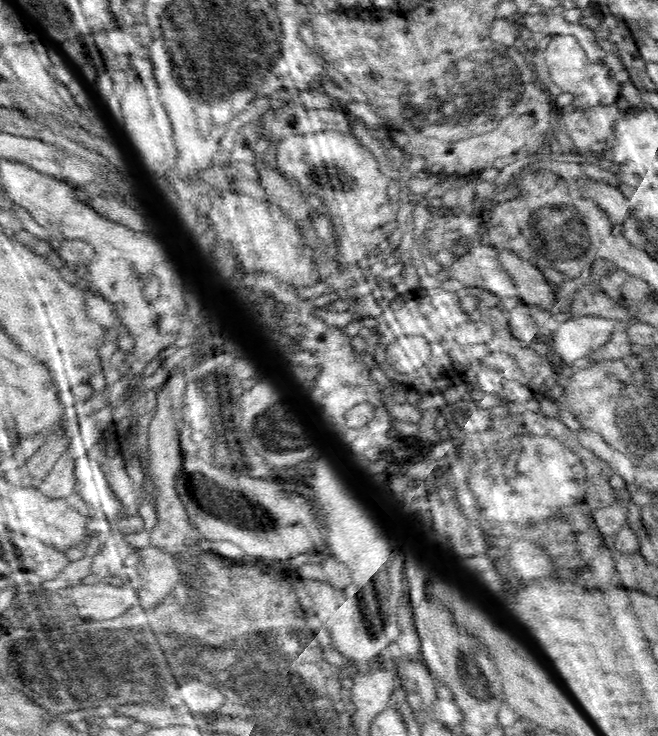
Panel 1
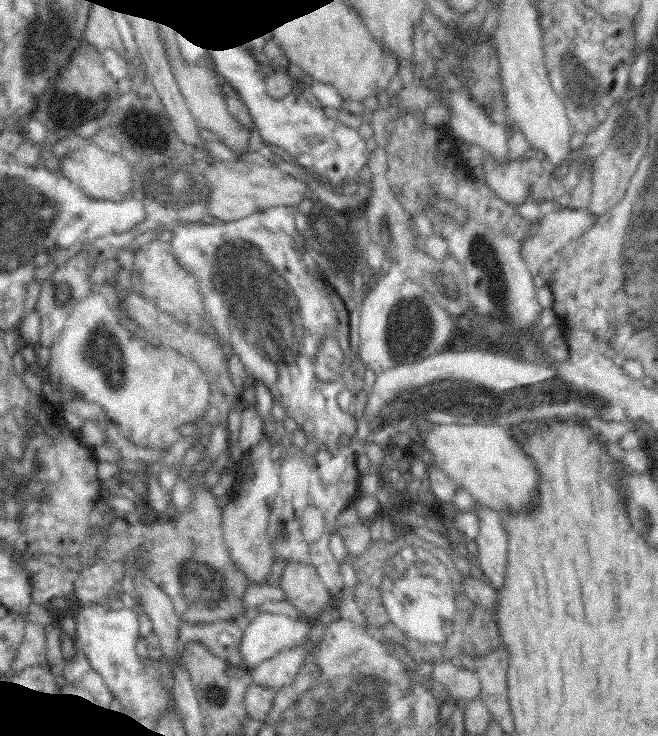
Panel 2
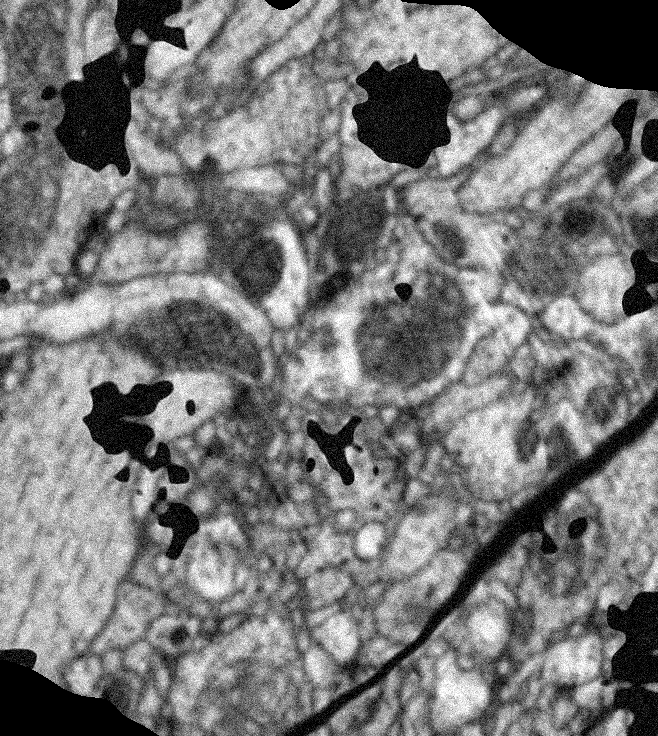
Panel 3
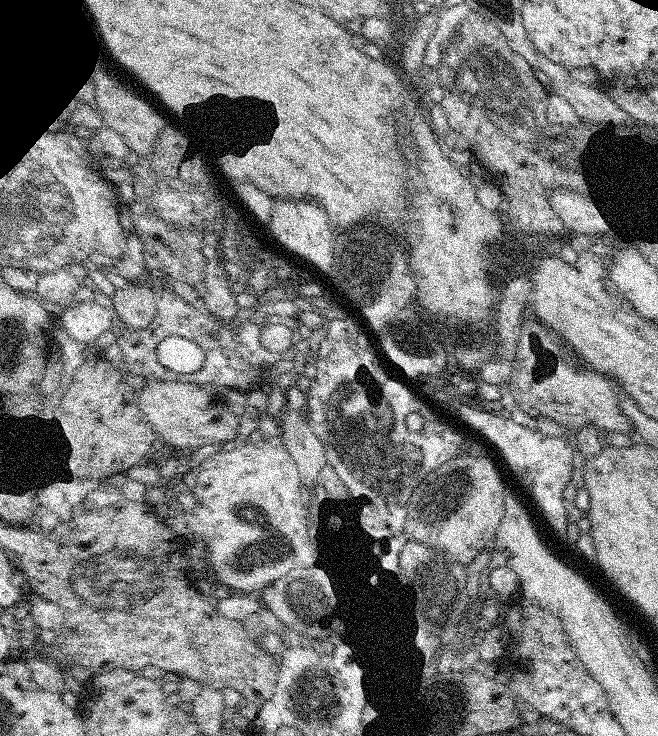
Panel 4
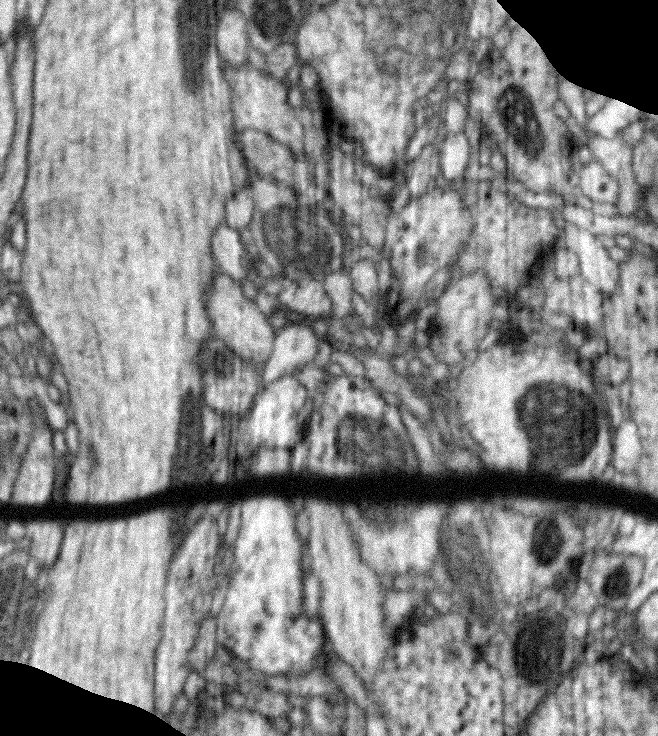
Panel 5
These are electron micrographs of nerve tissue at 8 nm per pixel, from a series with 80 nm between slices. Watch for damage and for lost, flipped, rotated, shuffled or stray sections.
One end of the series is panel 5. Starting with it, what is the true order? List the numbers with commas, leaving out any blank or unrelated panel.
5, 4, 3, 2, 1

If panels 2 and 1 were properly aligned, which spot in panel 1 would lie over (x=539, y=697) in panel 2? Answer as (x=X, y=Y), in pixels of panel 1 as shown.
(x=621, y=624)

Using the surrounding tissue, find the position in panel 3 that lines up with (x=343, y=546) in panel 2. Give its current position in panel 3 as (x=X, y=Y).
(x=302, y=532)

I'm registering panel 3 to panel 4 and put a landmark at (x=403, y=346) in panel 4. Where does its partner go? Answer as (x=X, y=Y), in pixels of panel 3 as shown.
(x=273, y=279)

